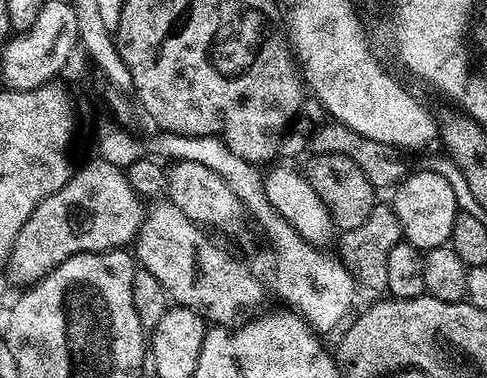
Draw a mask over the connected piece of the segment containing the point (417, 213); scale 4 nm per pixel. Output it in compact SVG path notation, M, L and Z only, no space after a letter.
M429 169L409 175L401 180L397 188L398 196L392 200L398 220L402 222L405 242L419 249L447 246L451 242L460 214L458 198L452 185L448 185L444 177L432 173Z

